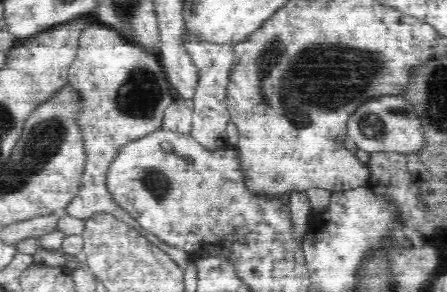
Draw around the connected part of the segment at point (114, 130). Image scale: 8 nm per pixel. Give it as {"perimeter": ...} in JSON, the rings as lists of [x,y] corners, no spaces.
{"perimeter":[[[105,25],[84,26],[79,32],[76,56],[69,66],[69,72],[68,86],[80,106],[75,110],[73,119],[81,134],[86,164],[79,181],[78,194],[65,211],[81,219],[109,214],[144,234],[138,223],[110,199],[106,188],[106,169],[118,148],[127,141],[162,128],[164,111],[173,99],[158,56],[130,44]]]}

